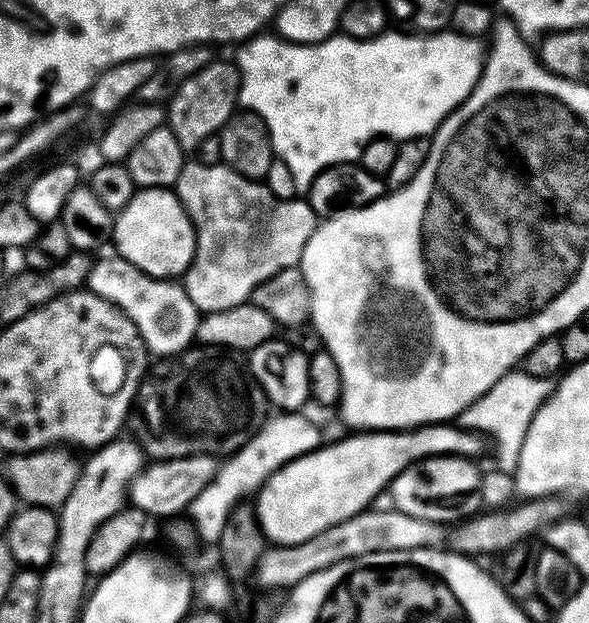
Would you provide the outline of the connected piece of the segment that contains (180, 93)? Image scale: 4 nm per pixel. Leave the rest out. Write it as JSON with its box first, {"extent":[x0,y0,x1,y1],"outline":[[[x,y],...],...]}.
{"extent":[167,61,241,152],"outline":[[[211,61],[210,64],[195,71],[193,75],[176,83],[177,90],[169,102],[169,118],[167,124],[171,132],[175,132],[175,140],[186,152],[193,152],[203,140],[216,135],[238,109],[237,93],[241,87],[241,77],[234,63]]]}

